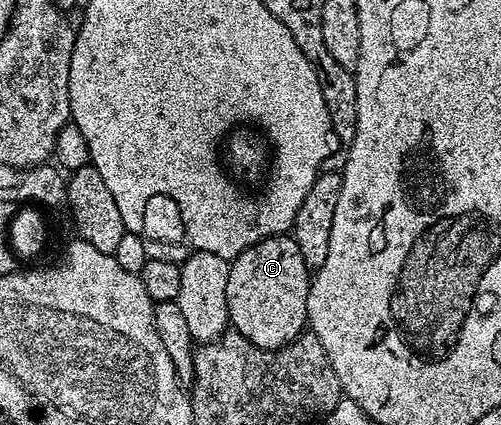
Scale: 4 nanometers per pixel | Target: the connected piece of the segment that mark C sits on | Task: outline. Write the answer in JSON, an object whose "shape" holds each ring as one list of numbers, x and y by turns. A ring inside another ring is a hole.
{"shape":[[291,234,263,239,258,245,246,249,237,259,231,260,226,281,226,309,229,324,238,333,242,333,246,341,258,345,258,349,277,351,287,343,292,343,306,330,309,282,310,273,306,269,306,261,302,261,302,252,292,240]]}

